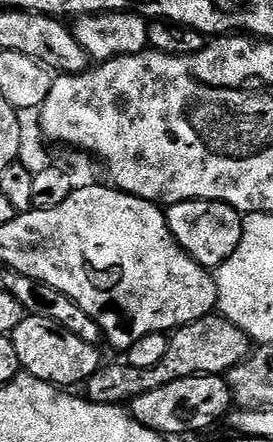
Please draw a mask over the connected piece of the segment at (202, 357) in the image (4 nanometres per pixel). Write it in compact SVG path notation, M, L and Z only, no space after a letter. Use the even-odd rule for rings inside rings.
M219 313L204 315L199 321L189 322L172 332L167 354L159 361L159 364L140 369L132 366L128 361L111 365L105 363L88 379L83 389L86 398L92 400L93 403L123 405L132 401L135 396L142 396L143 393L170 384L171 381L182 380L183 377L197 374L224 374L239 361L247 358L250 350L249 335L237 325L227 321Z

